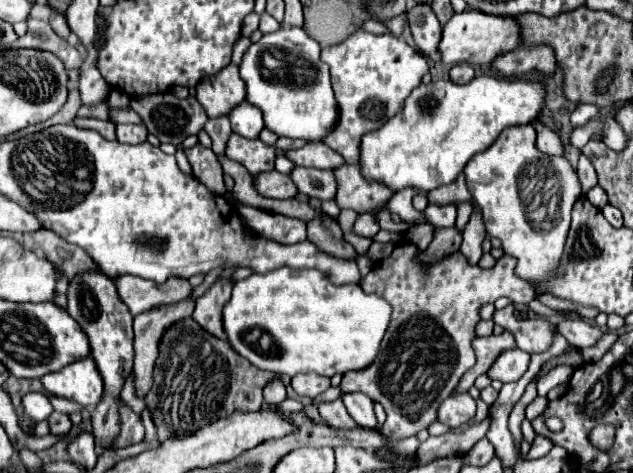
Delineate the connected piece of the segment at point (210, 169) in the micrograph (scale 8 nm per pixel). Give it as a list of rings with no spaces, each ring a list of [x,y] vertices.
[[[196,144],[194,148],[186,150],[186,156],[190,160],[192,172],[194,176],[206,186],[210,188],[210,192],[216,194],[226,194],[226,186],[222,182],[222,166],[216,158],[216,154],[210,148],[204,148],[200,144]]]

